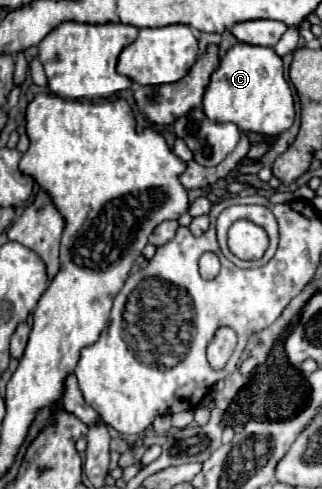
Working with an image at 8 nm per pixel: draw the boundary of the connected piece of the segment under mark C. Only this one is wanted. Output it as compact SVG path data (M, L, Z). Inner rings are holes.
M242 42L232 46L210 76L202 108L212 122L232 122L248 134L282 134L294 122L294 98L290 86L284 80L282 58L266 46L252 46Z

